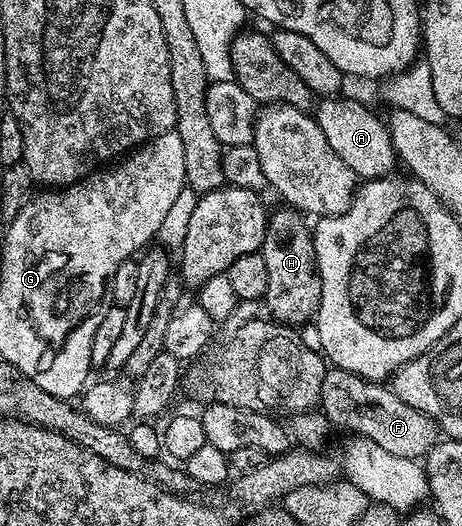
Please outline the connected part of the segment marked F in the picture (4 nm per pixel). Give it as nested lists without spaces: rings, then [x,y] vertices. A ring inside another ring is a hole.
[[[343,368],[327,369],[319,405],[328,424],[338,425],[350,431],[350,434],[370,440],[400,458],[421,459],[440,438],[440,429],[435,421],[401,401],[393,389],[344,371]]]

